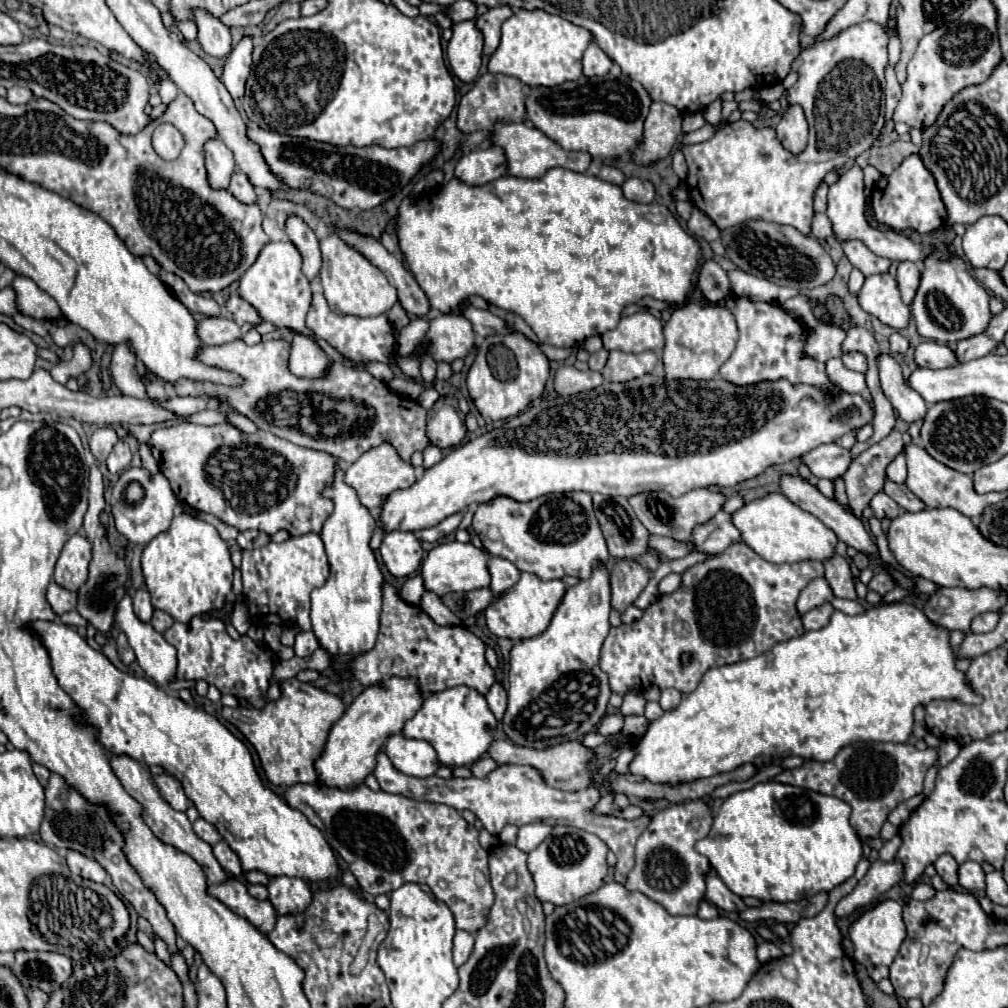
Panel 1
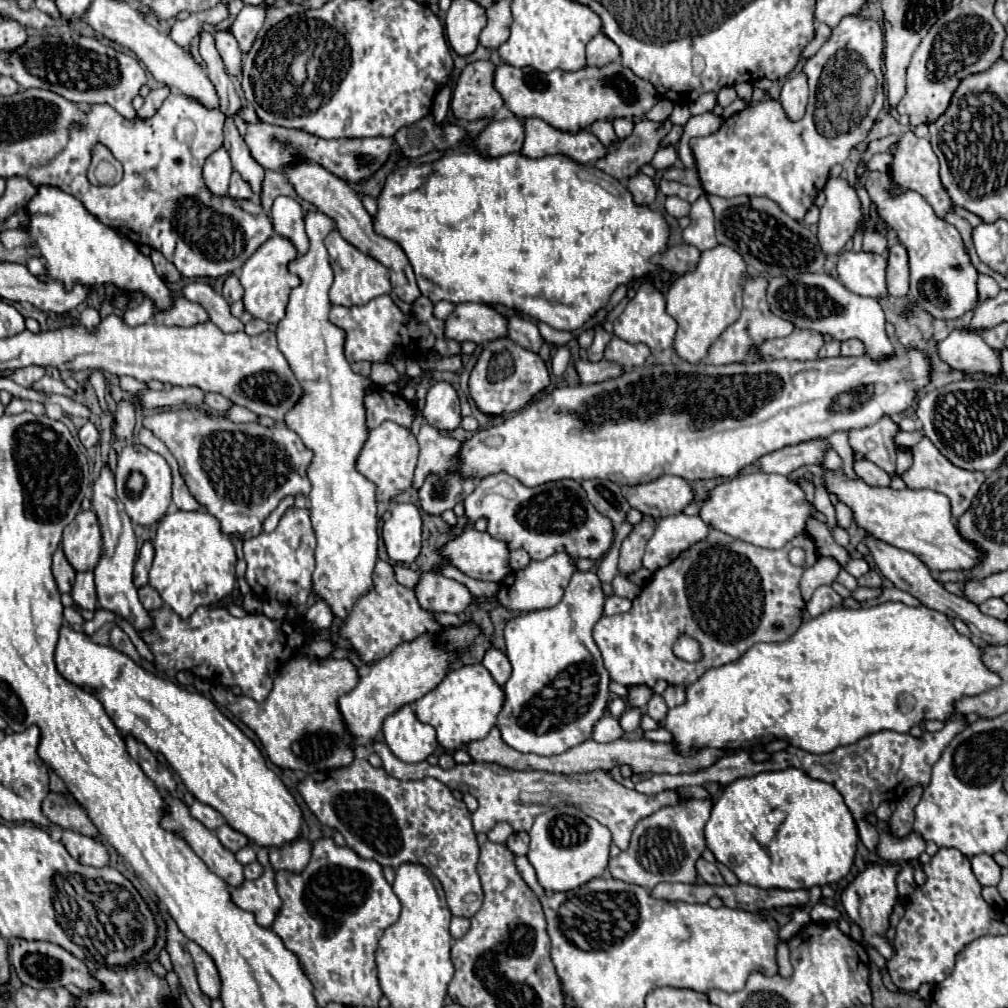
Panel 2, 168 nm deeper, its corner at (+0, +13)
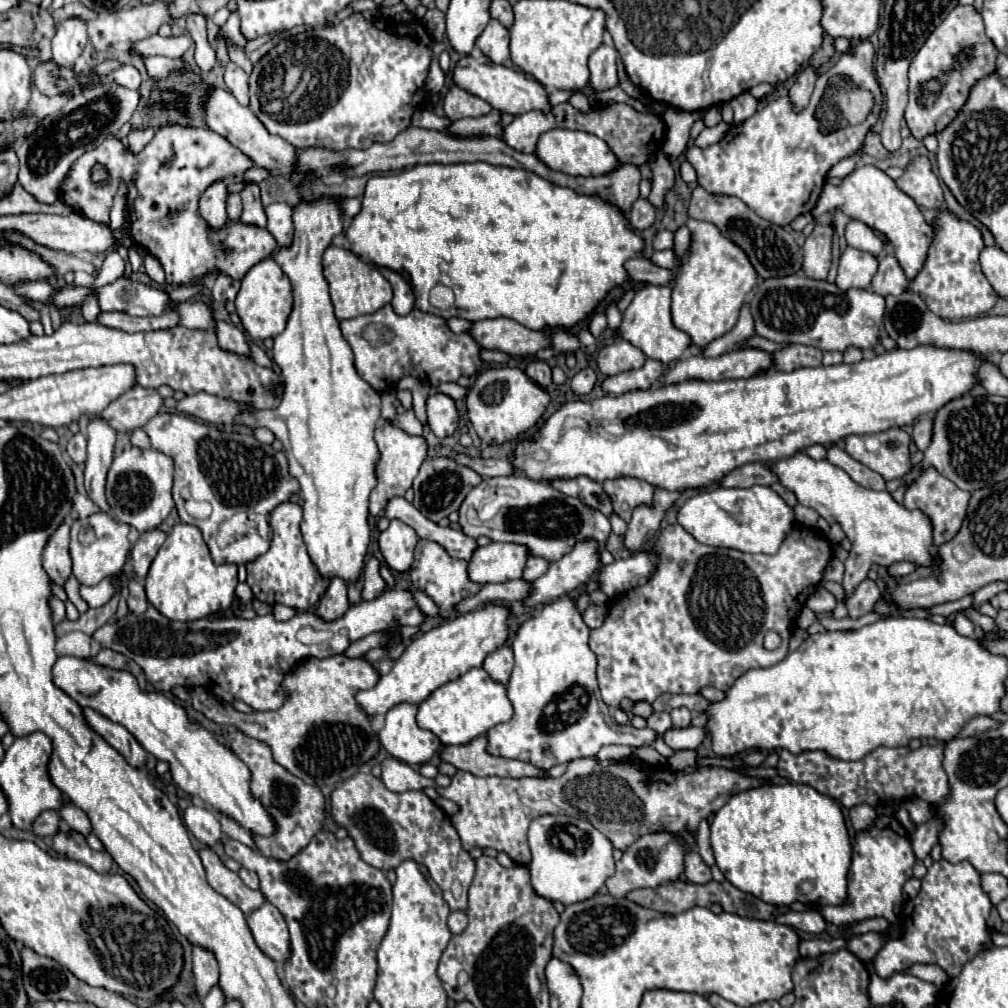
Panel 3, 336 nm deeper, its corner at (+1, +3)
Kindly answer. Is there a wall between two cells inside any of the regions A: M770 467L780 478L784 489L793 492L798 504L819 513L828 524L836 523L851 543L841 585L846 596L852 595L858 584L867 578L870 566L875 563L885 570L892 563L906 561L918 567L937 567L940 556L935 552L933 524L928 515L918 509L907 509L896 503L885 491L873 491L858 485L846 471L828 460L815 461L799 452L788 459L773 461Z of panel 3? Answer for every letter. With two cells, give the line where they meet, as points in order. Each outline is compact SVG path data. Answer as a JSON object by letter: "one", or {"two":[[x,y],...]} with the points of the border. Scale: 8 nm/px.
{"A":"one"}

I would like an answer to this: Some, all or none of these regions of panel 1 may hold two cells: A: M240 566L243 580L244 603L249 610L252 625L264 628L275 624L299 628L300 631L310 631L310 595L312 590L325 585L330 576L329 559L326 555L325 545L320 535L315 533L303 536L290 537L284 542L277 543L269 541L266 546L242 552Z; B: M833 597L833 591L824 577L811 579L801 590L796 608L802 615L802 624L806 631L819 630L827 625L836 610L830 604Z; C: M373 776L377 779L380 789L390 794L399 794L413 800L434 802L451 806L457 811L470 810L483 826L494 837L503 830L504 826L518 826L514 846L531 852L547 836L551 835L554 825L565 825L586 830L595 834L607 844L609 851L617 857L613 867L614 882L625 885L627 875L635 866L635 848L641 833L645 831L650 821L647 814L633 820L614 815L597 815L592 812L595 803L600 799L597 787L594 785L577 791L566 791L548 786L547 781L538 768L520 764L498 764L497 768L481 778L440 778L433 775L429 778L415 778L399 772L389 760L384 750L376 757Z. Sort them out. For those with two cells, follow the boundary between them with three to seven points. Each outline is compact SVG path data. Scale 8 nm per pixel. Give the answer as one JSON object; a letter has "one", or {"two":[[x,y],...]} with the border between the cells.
{"A":"one","B":{"two":[[829,602],[821,603],[802,615]]},"C":{"two":[[553,825],[549,822],[538,821],[525,823],[518,827]]}}

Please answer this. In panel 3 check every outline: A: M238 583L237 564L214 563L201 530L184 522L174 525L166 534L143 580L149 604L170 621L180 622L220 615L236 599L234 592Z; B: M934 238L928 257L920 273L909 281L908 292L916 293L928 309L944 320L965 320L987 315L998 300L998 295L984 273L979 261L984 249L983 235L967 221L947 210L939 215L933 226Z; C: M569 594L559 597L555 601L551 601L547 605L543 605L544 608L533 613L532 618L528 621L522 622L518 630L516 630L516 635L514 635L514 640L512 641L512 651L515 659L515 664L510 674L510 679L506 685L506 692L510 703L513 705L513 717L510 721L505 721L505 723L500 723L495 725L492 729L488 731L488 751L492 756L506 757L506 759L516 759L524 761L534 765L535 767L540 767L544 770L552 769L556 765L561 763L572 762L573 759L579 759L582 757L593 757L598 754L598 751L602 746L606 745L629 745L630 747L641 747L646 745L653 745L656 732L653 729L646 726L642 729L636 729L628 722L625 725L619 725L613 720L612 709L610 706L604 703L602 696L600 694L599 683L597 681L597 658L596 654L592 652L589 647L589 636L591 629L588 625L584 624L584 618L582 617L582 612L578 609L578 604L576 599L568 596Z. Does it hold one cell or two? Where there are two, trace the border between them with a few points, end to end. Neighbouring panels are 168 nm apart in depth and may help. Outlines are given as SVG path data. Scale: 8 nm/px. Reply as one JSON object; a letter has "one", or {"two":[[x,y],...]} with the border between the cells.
{"A":"one","B":"one","C":"one"}

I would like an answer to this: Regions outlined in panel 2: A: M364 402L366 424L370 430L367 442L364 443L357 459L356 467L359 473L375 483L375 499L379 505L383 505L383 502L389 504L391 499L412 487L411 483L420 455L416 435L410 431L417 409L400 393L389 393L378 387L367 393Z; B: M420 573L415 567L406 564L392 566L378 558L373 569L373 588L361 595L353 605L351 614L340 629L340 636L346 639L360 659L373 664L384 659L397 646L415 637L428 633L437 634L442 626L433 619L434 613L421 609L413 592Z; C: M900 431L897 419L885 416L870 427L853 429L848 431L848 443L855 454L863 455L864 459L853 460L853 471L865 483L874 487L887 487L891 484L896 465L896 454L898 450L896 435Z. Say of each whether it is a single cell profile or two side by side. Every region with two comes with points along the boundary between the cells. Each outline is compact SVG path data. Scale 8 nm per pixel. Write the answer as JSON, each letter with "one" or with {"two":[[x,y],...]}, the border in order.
{"A":{"two":[[409,428],[387,419],[370,429]]},"B":{"two":[[393,566],[394,578],[400,584],[412,588]]},"C":{"two":[[864,458],[874,462],[891,476]]}}

